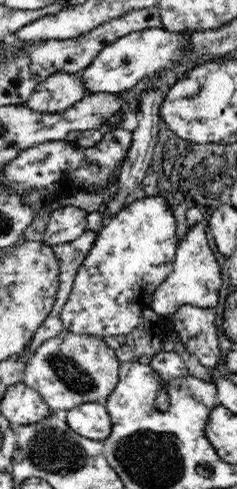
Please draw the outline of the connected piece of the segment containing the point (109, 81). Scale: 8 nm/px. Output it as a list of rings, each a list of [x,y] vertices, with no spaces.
[[[150,28],[142,32],[132,32],[122,39],[115,40],[96,56],[96,59],[80,74],[86,94],[119,94],[130,90],[144,76],[151,77],[166,70],[172,63],[185,61],[189,34],[173,35],[164,28]]]

